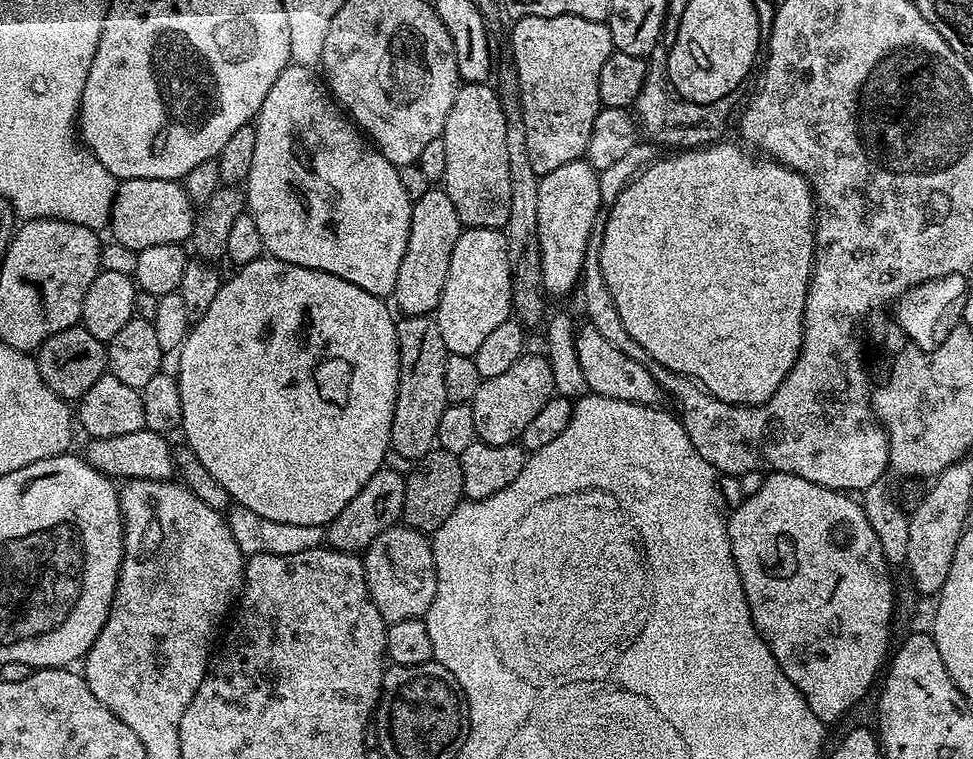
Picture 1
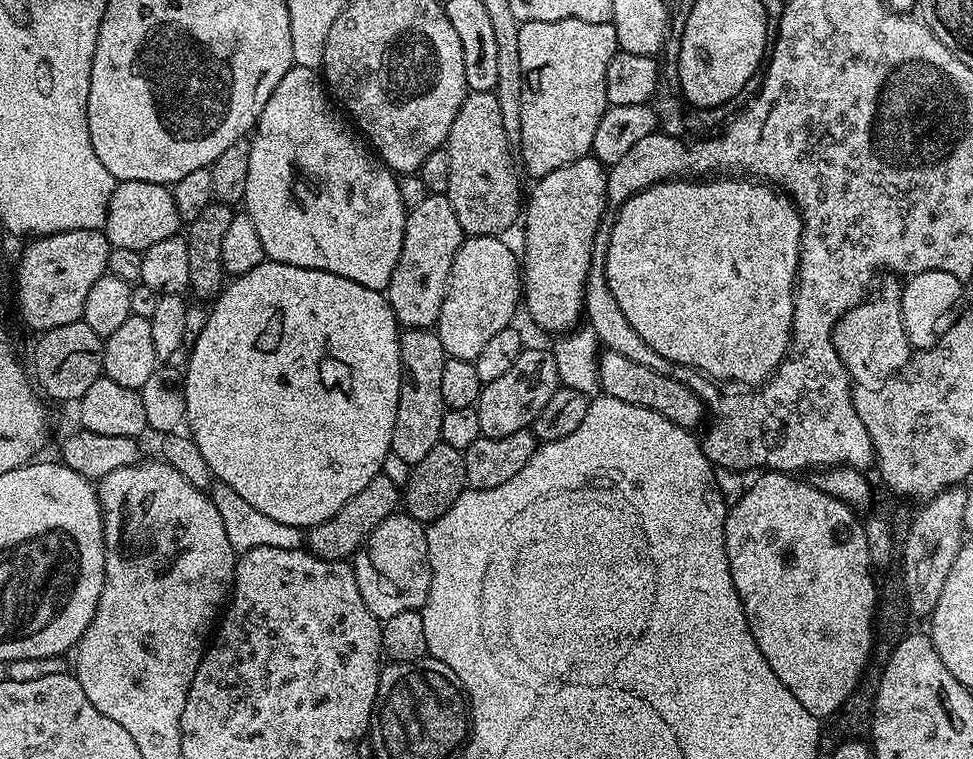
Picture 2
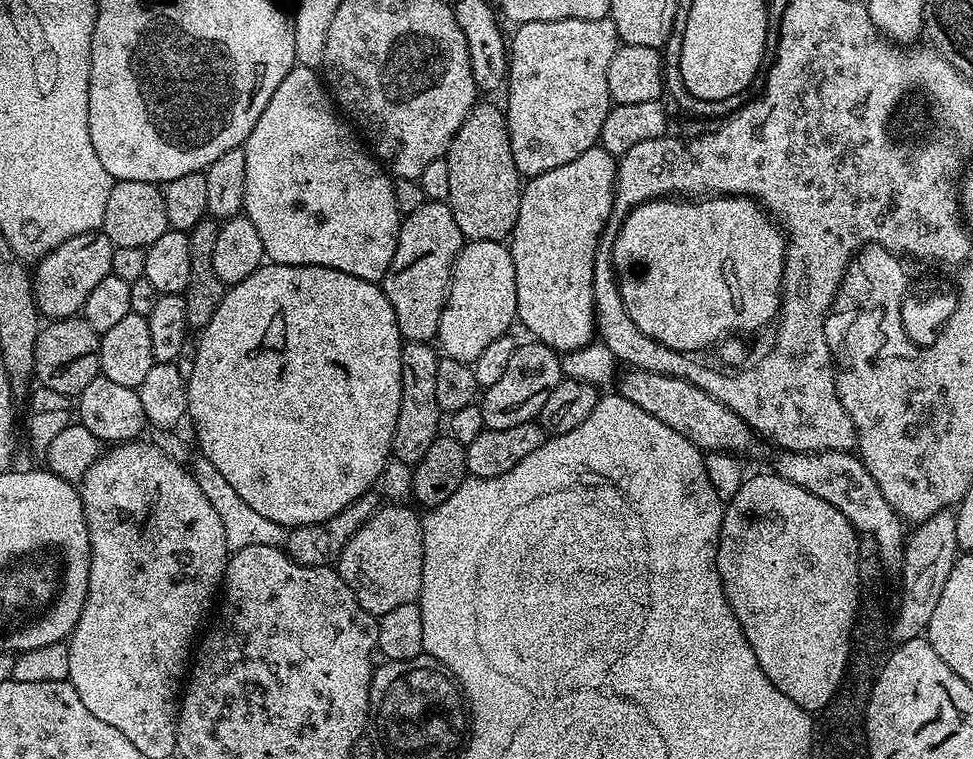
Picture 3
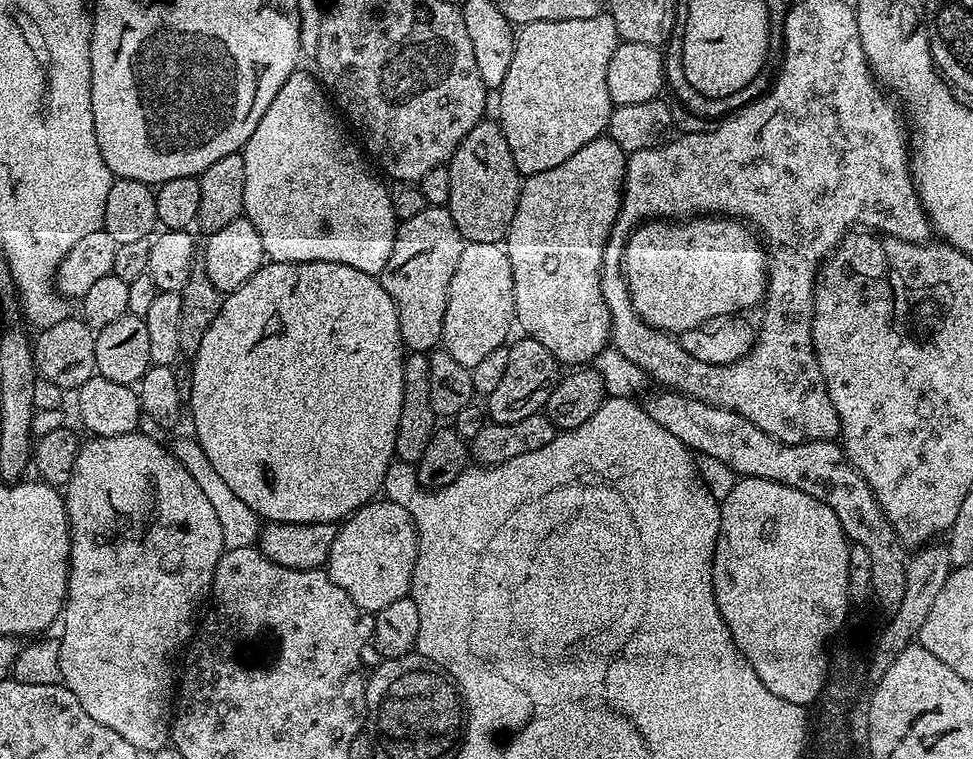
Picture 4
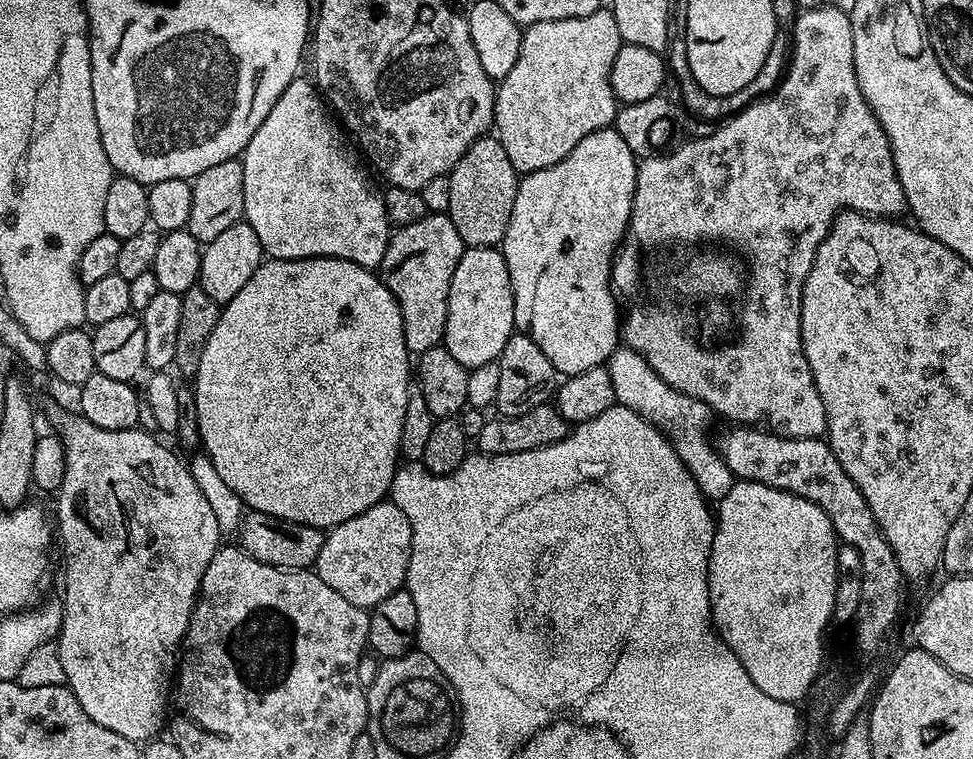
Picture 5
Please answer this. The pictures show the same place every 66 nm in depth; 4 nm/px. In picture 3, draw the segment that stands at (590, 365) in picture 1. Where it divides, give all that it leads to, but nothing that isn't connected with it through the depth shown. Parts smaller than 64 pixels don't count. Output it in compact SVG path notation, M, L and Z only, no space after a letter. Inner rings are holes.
M628 368L618 376L618 395L626 398L626 402L634 402L634 406L646 410L658 422L670 426L670 430L682 434L682 438L690 438L694 446L708 454L741 454L754 441L752 427L734 410L722 406L706 390L686 382L682 378L663 376L647 372L641 368Z

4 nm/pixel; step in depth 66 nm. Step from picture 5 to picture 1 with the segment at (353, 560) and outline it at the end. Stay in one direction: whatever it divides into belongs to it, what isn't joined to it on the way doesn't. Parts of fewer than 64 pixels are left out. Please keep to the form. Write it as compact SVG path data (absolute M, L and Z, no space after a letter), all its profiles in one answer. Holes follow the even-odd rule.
M407 526L382 530L378 538L374 538L374 542L370 542L370 546L364 549L362 559L368 583L368 597L374 602L378 614L382 614L385 625L403 620L418 620L427 614L436 593L436 567L434 566L432 542L425 533Z

